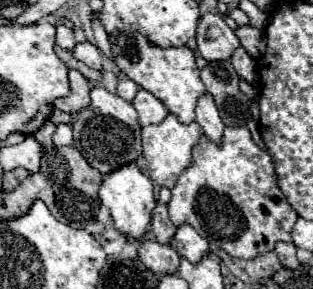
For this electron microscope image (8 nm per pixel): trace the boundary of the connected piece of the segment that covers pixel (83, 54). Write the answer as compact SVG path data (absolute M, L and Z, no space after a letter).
M90 42L76 44L74 56L76 56L80 62L84 62L86 66L90 66L90 68L96 68L96 70L102 68L102 58L104 58L104 56L102 56L102 52L100 52L94 44L90 44Z

